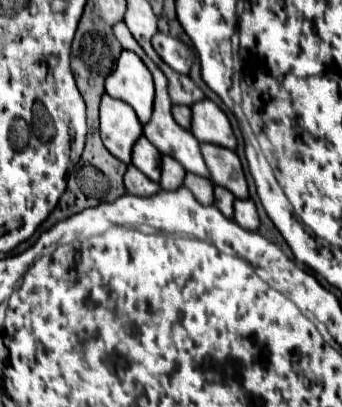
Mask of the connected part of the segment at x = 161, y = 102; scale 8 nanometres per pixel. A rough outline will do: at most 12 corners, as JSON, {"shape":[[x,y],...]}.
{"shape":[[128,27],[112,33],[150,69],[156,85],[146,139],[188,173],[210,179],[200,143],[172,121],[168,81],[132,41]]}

